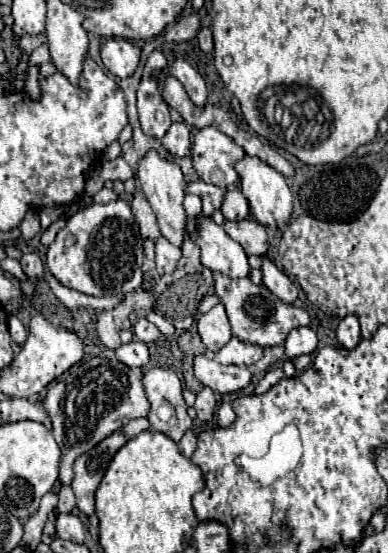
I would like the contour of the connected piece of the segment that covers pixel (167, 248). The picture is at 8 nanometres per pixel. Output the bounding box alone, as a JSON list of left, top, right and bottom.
[155,236,181,276]

